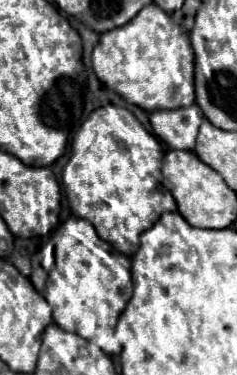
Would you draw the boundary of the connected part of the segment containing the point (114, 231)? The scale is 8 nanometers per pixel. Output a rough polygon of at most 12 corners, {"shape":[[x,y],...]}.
{"shape":[[125,107],[95,109],[62,174],[75,217],[133,255],[177,211],[163,149]]}

